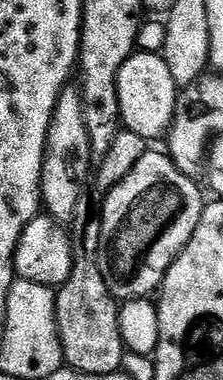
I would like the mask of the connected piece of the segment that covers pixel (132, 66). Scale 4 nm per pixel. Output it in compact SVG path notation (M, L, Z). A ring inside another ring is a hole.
M135 52L118 73L118 107L122 113L121 125L136 132L136 136L153 140L167 137L176 122L180 105L180 87L172 76L165 57L158 54Z

